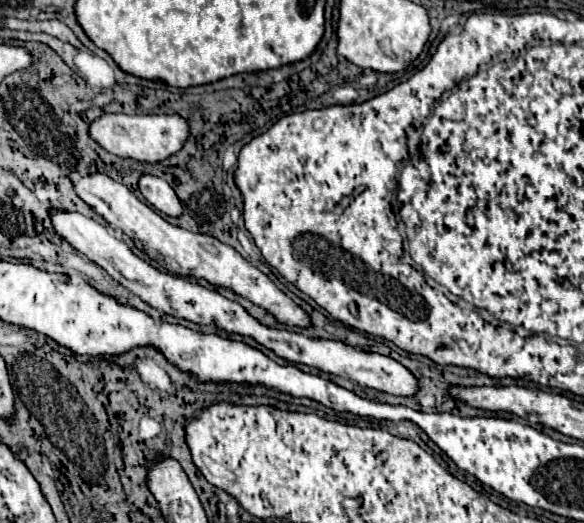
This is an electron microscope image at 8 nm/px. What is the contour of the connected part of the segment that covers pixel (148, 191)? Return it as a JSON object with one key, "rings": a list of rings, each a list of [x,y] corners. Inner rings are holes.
{"rings":[[[142,175],[140,177],[140,193],[144,199],[158,211],[166,213],[168,217],[182,217],[182,203],[176,197],[174,189],[160,177],[154,175]]]}

